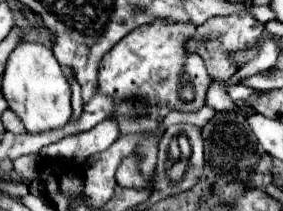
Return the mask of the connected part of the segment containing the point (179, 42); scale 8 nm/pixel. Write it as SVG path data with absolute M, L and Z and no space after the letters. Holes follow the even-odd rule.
M154 20L152 24L140 26L138 30L124 36L98 66L98 94L114 98L116 108L110 114L118 122L120 138L126 134L152 134L160 128L168 112L196 112L206 104L206 92L214 82L204 62L184 50L184 42L194 34L192 24L166 24L164 20ZM186 72L196 86L196 100L182 102L178 98L180 74Z

